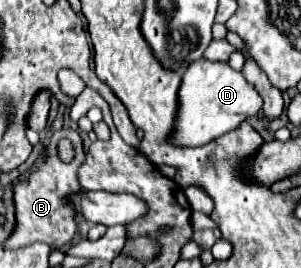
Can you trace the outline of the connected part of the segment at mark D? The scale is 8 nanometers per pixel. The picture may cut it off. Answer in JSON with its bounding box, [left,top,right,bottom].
[168,59,262,147]

